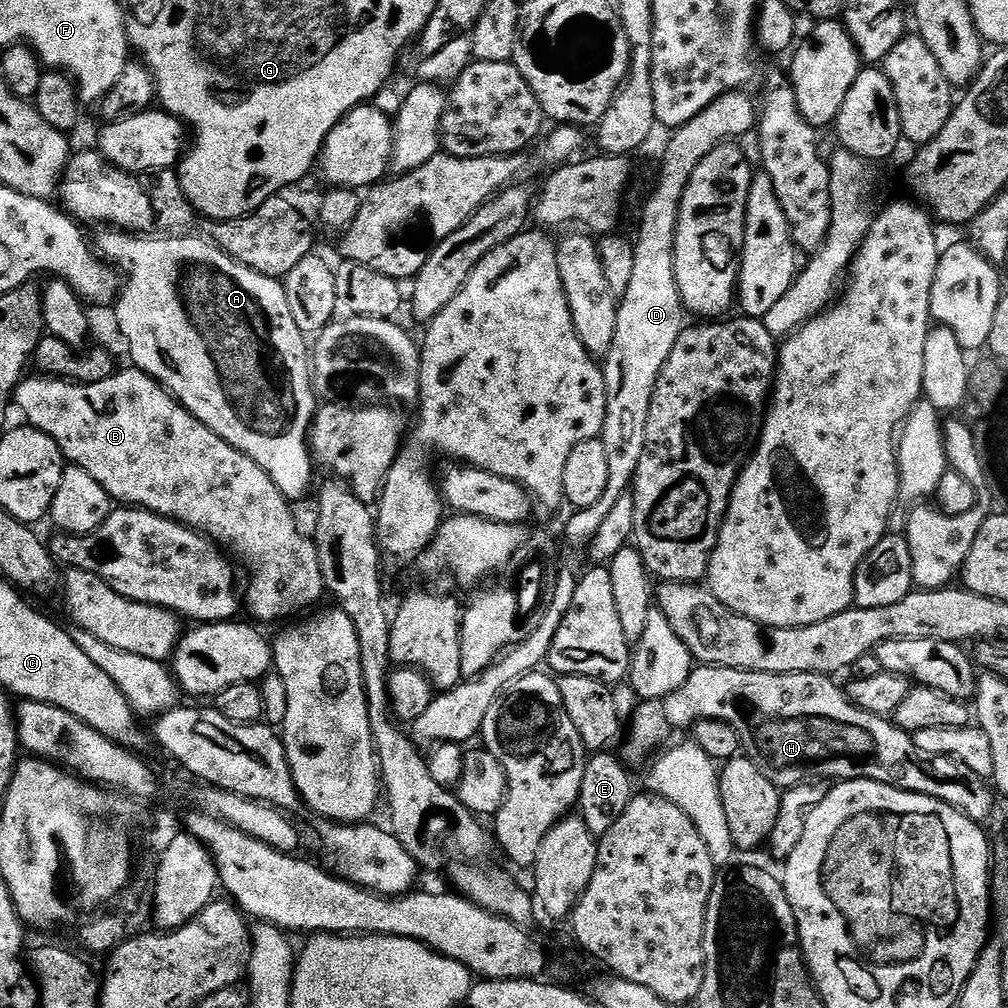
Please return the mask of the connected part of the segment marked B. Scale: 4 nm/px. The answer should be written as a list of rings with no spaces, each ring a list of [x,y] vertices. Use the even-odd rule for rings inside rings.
[[[128,366],[125,372],[124,369],[117,370],[110,378],[93,384],[73,384],[71,380],[61,380],[43,374],[35,375],[29,375],[21,380],[20,385],[16,387],[14,404],[15,407],[18,406],[24,411],[24,416],[28,419],[25,421],[31,427],[42,430],[50,438],[54,438],[54,442],[60,447],[60,452],[64,455],[65,461],[69,465],[86,470],[86,474],[90,474],[90,478],[102,482],[102,486],[111,494],[117,505],[145,508],[147,512],[176,520],[179,524],[184,524],[188,528],[195,528],[197,532],[202,532],[205,536],[215,540],[217,544],[227,549],[233,557],[241,556],[244,559],[245,566],[248,567],[249,574],[252,575],[248,580],[246,608],[247,611],[248,608],[252,611],[253,618],[251,617],[251,619],[253,621],[265,620],[266,623],[272,624],[275,620],[288,620],[291,616],[296,616],[299,612],[314,607],[323,596],[326,596],[323,568],[320,565],[320,551],[316,548],[316,541],[309,537],[307,540],[300,533],[300,528],[296,525],[296,516],[292,513],[293,505],[282,494],[282,490],[278,490],[278,486],[274,486],[270,474],[266,474],[266,470],[262,470],[262,466],[258,466],[246,454],[242,454],[234,446],[230,446],[225,440],[218,438],[218,434],[214,434],[214,430],[210,430],[190,410],[186,410],[178,403],[171,392],[167,388],[163,388],[153,376],[146,374],[141,368],[135,366]]]

